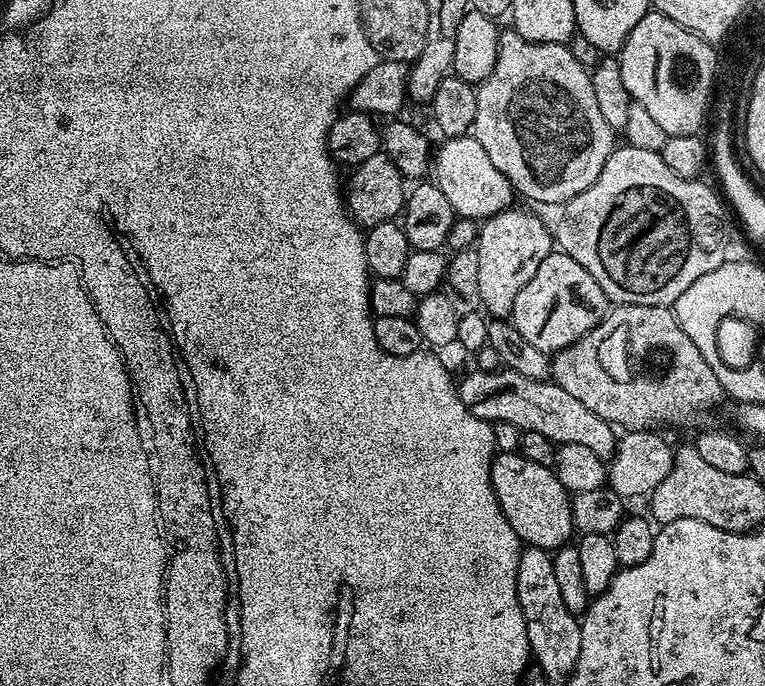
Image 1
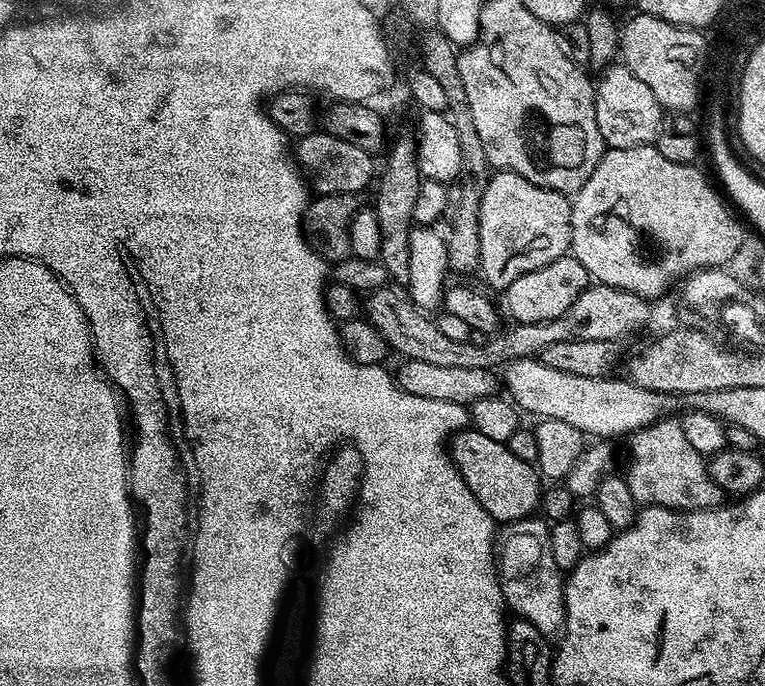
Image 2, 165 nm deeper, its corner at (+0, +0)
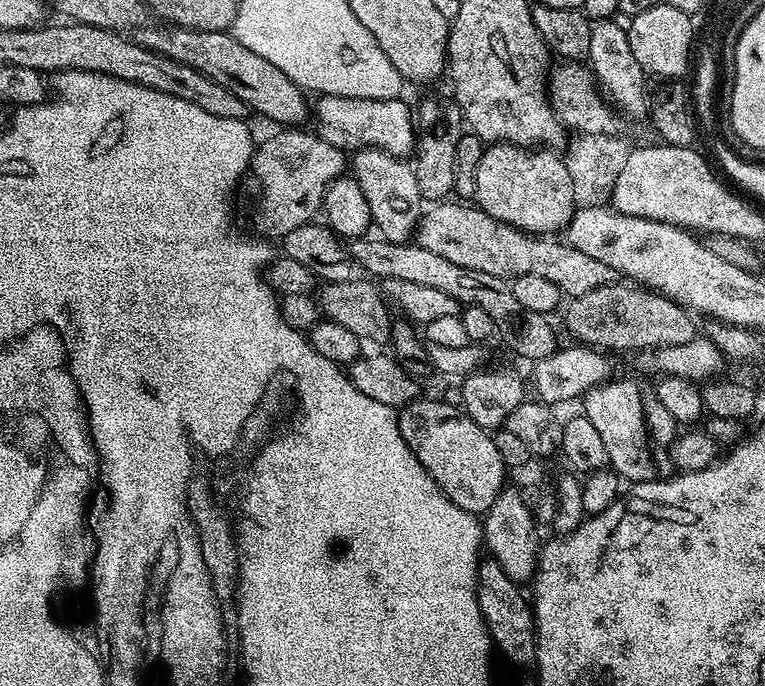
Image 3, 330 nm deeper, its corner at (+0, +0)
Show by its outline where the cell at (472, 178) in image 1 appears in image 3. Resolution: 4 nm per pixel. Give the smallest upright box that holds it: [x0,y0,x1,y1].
[314,95,417,158]

